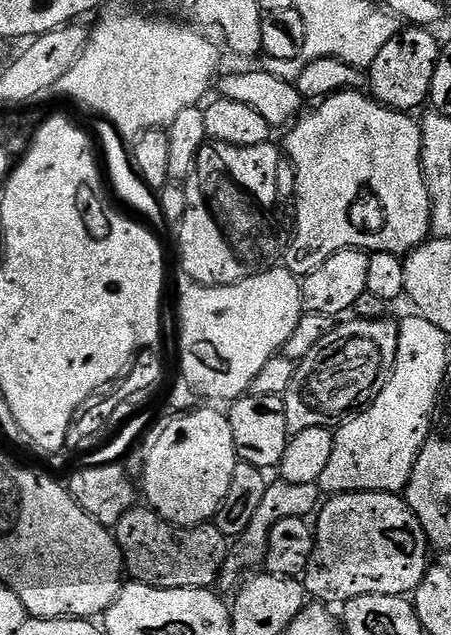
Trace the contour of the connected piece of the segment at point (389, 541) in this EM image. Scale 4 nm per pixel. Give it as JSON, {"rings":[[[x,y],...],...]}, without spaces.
{"rings":[[[342,491],[327,501],[316,513],[314,550],[304,574],[307,594],[318,603],[345,603],[360,595],[413,594],[424,579],[432,549],[408,502],[397,493],[369,491]]]}

